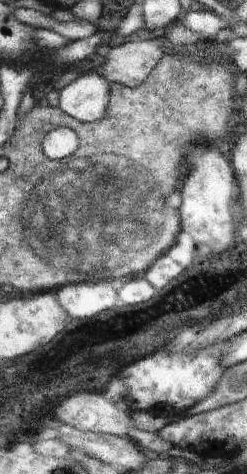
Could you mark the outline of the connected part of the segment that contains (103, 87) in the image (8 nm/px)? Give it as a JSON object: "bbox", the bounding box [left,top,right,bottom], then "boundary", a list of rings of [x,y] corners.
{"bbox":[59,73,112,122],"boundary":[[[98,73],[80,74],[60,90],[59,107],[80,122],[96,122],[108,112],[112,86]]]}

